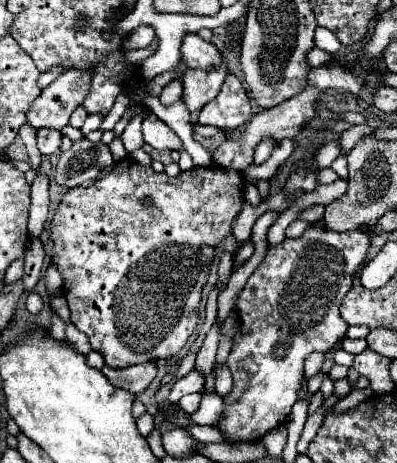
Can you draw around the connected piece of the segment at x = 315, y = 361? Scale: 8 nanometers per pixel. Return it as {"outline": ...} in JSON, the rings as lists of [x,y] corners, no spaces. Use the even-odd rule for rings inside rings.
{"outline":[[[313,352],[311,356],[307,356],[307,360],[305,360],[305,376],[307,376],[307,380],[313,378],[315,374],[319,374],[321,364],[323,364],[323,354],[321,352]]]}

